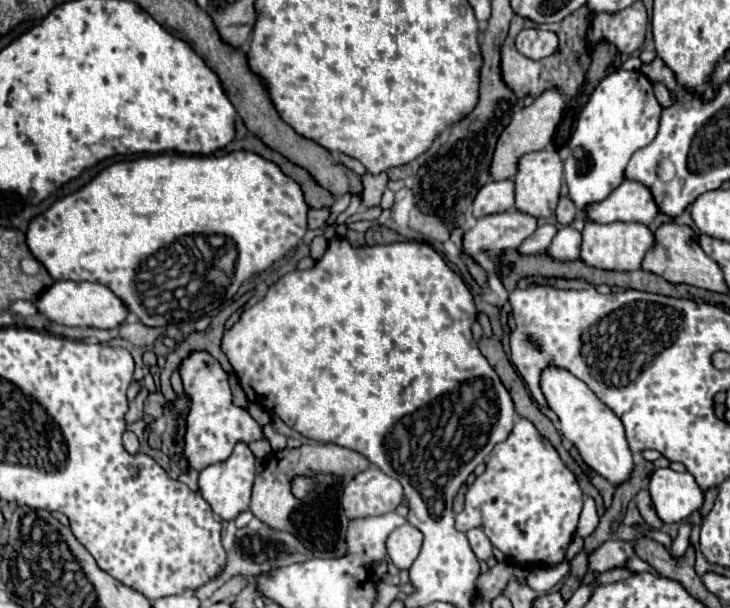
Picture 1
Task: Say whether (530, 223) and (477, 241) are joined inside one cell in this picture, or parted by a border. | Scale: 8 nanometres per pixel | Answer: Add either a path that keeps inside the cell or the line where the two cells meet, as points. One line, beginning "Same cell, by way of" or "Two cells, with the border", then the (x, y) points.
Same cell, by way of (486, 221), (477, 239)

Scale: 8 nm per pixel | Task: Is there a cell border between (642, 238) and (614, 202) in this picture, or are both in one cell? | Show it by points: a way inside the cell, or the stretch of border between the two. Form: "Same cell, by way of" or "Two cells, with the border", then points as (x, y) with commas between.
Two cells, with the border (586, 220), (597, 222), (600, 224), (611, 224), (612, 222), (637, 222), (640, 224), (648, 225)

